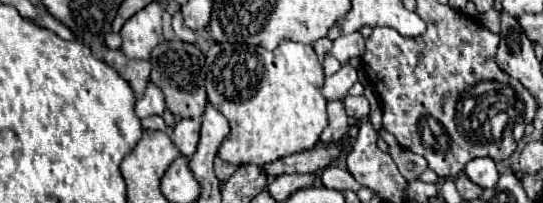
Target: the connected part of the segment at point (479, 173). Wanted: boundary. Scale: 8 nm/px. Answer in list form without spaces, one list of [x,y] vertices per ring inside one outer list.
[[[490,157],[484,159],[472,159],[466,167],[464,173],[468,179],[472,179],[476,185],[480,187],[492,187],[498,181],[498,171],[496,171],[496,163]]]

